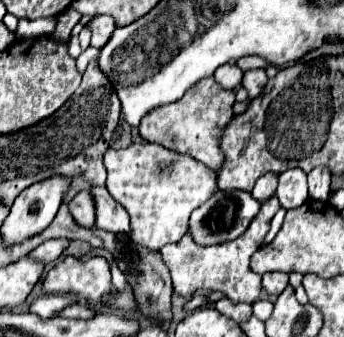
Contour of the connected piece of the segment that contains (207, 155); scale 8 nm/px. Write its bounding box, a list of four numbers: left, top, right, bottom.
[140,78,234,170]

